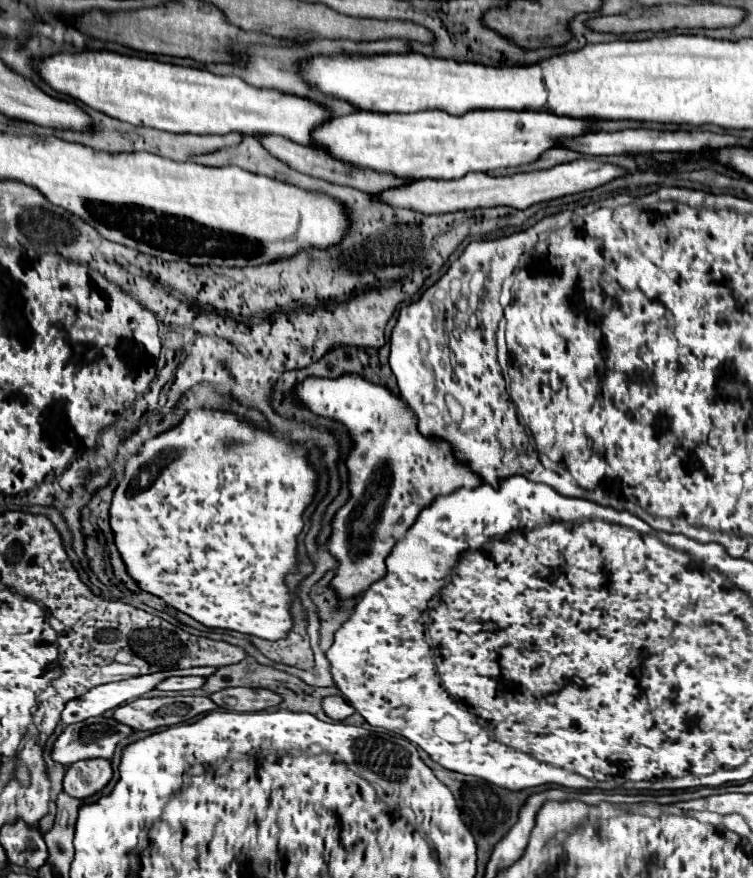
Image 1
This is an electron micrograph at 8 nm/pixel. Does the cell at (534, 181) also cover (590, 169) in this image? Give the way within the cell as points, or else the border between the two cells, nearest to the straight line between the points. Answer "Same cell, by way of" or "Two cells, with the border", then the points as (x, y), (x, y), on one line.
Same cell, by way of (562, 170)

